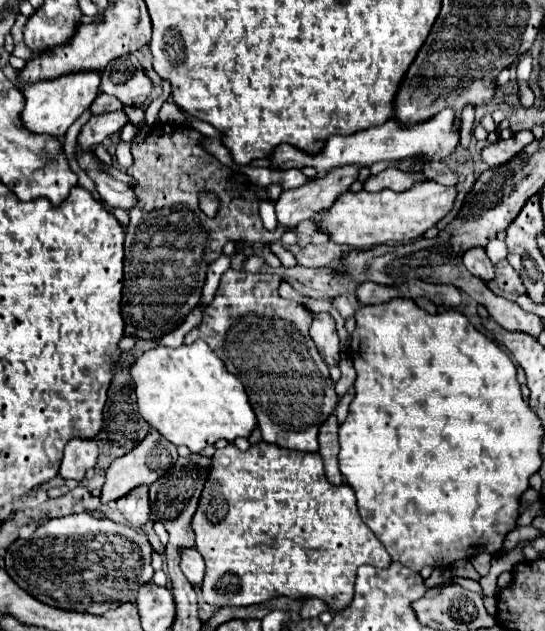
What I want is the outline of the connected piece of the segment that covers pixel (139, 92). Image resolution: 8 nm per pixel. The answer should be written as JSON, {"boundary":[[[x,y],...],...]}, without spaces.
{"boundary":[[[127,54],[105,66],[101,76],[101,92],[119,98],[123,104],[141,106],[151,94],[151,78],[145,74],[137,56]]]}

